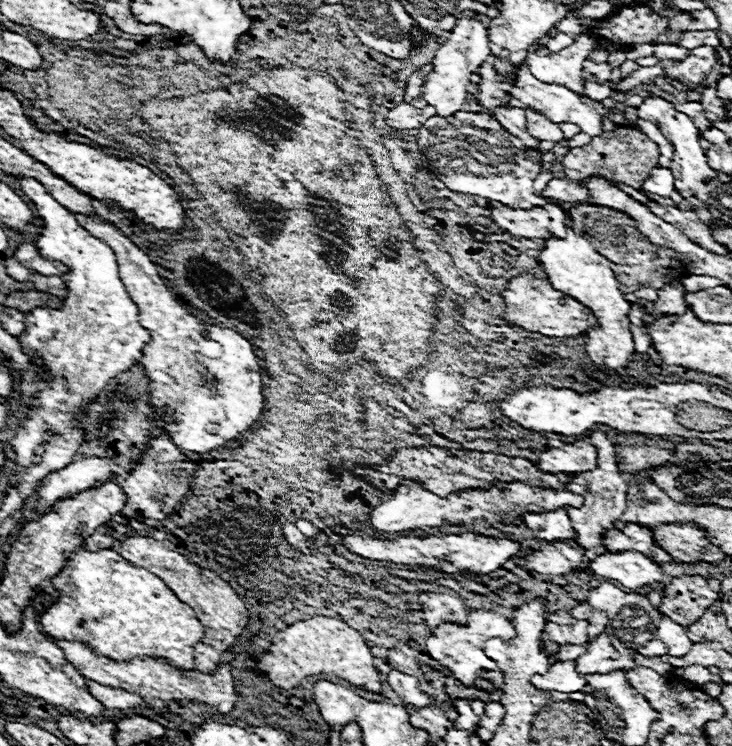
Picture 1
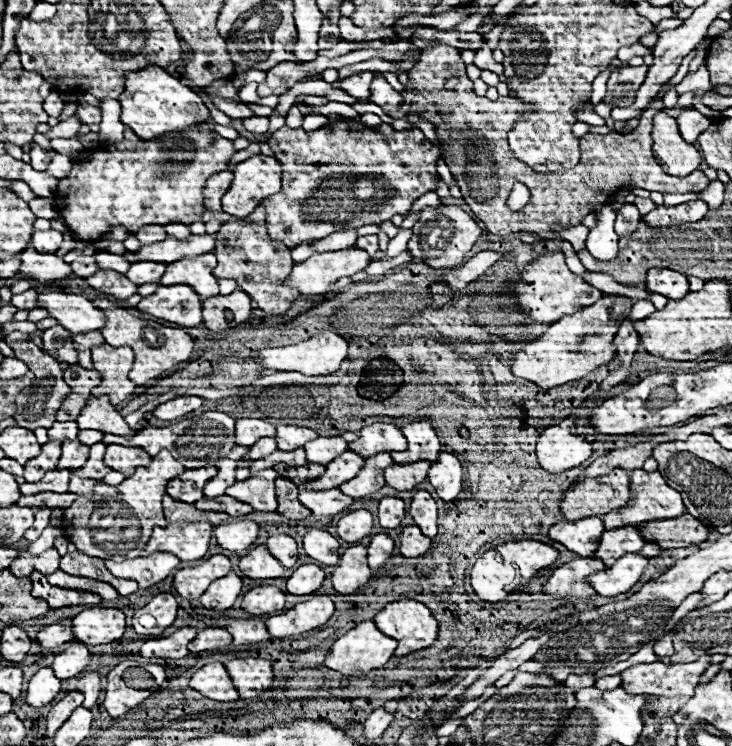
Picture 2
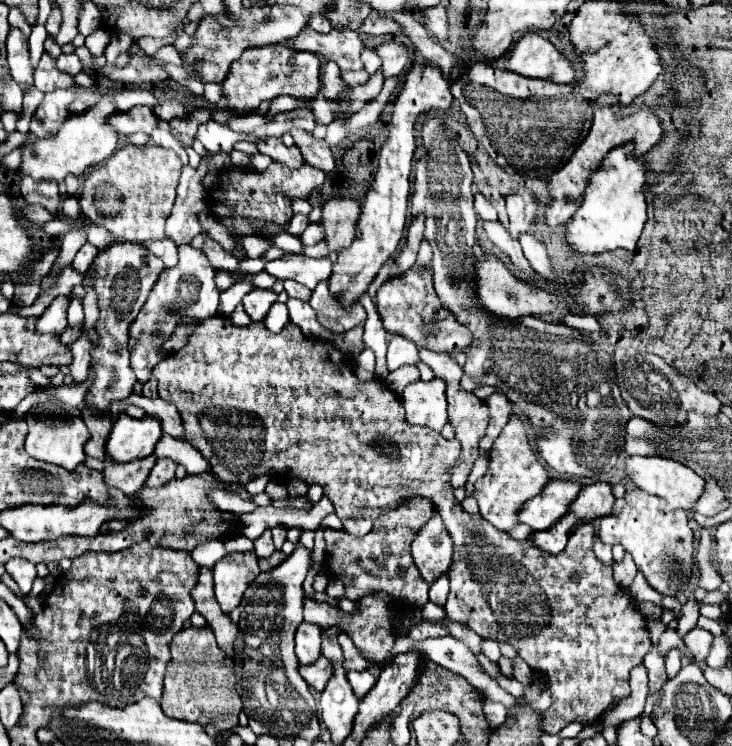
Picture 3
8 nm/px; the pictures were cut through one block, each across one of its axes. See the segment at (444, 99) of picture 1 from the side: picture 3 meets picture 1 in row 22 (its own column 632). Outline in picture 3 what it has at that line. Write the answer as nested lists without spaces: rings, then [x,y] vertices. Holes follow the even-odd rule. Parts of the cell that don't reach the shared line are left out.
[[[630,456],[626,460],[626,470],[624,472],[626,472],[626,478],[634,486],[646,490],[648,494],[664,498],[668,502],[670,510],[676,510],[676,508],[692,510],[694,504],[698,502],[700,494],[704,492],[704,480],[694,470],[684,466],[682,462],[676,462],[676,460],[670,460],[670,458],[662,458],[662,456]]]

